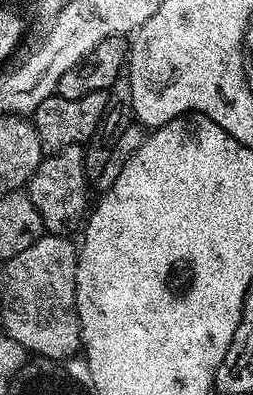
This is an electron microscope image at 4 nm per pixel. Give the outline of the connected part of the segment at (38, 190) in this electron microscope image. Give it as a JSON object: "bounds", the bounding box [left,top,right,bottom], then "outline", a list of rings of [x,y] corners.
{"bounds":[27,144,90,237],"outline":[[[72,144],[58,152],[48,153],[42,159],[41,165],[35,170],[35,174],[30,178],[27,191],[31,202],[35,202],[35,210],[39,210],[39,218],[43,222],[45,232],[50,236],[72,237],[73,231],[82,227],[87,216],[85,203],[89,200],[90,177],[85,174],[85,148],[80,144]]]}

